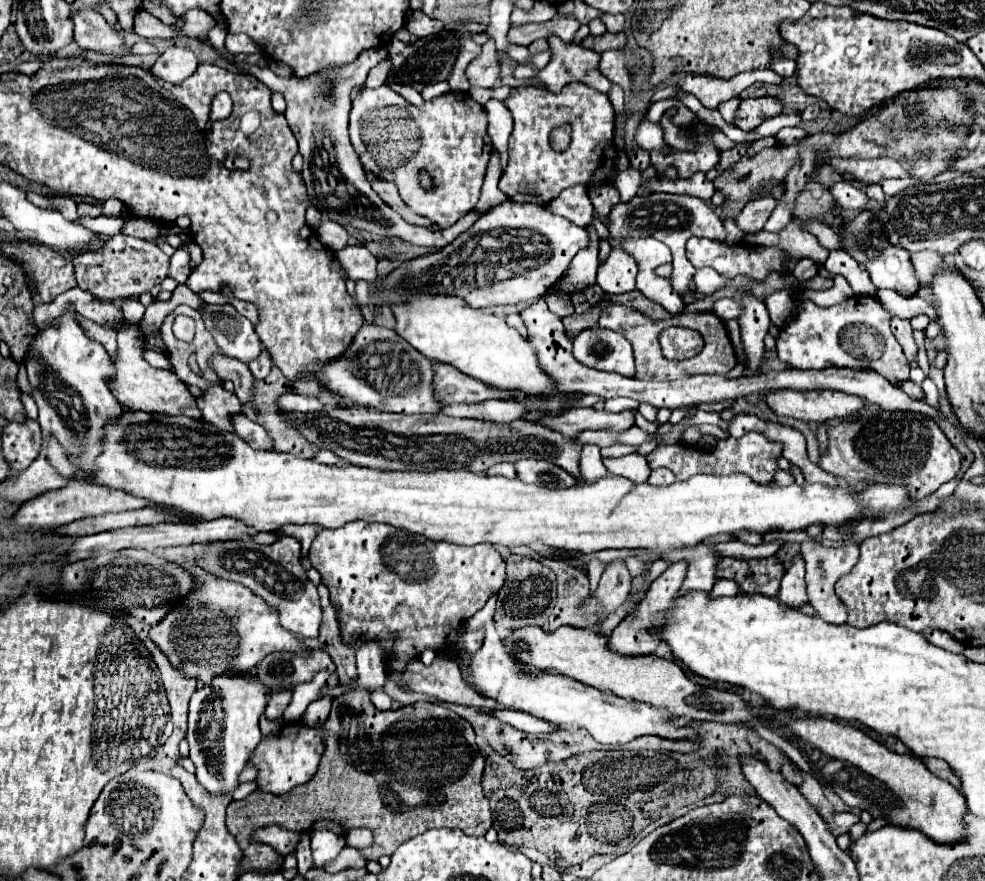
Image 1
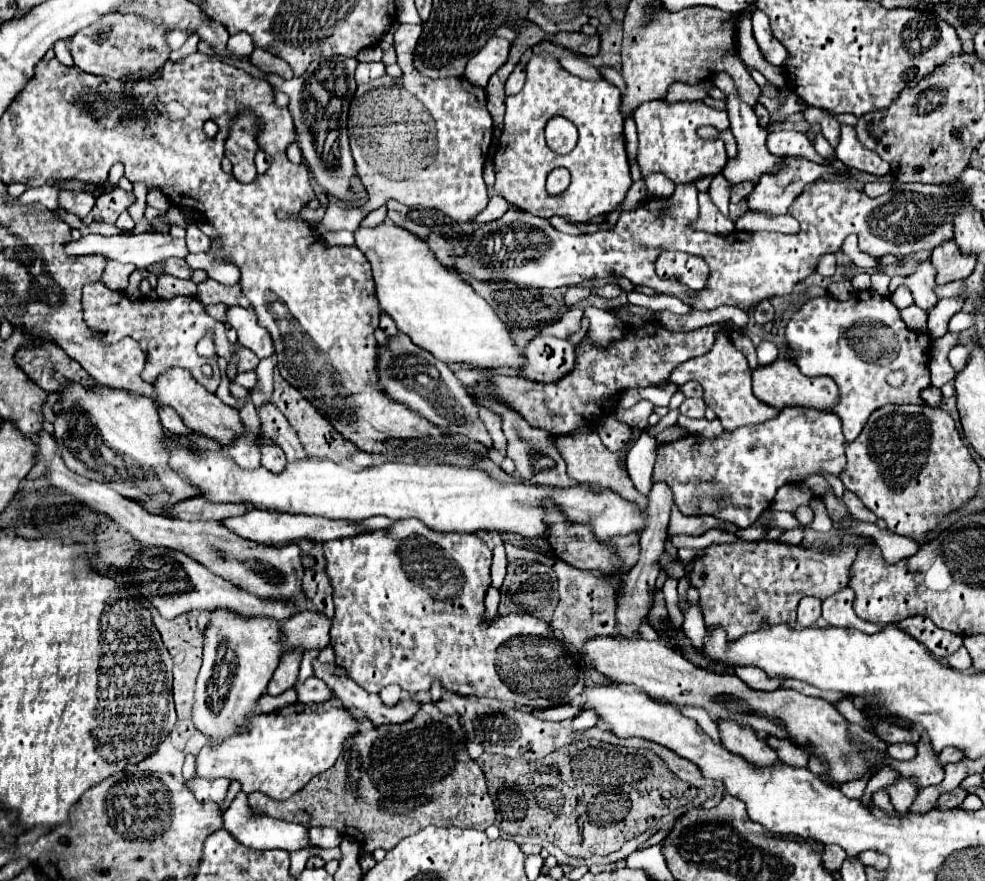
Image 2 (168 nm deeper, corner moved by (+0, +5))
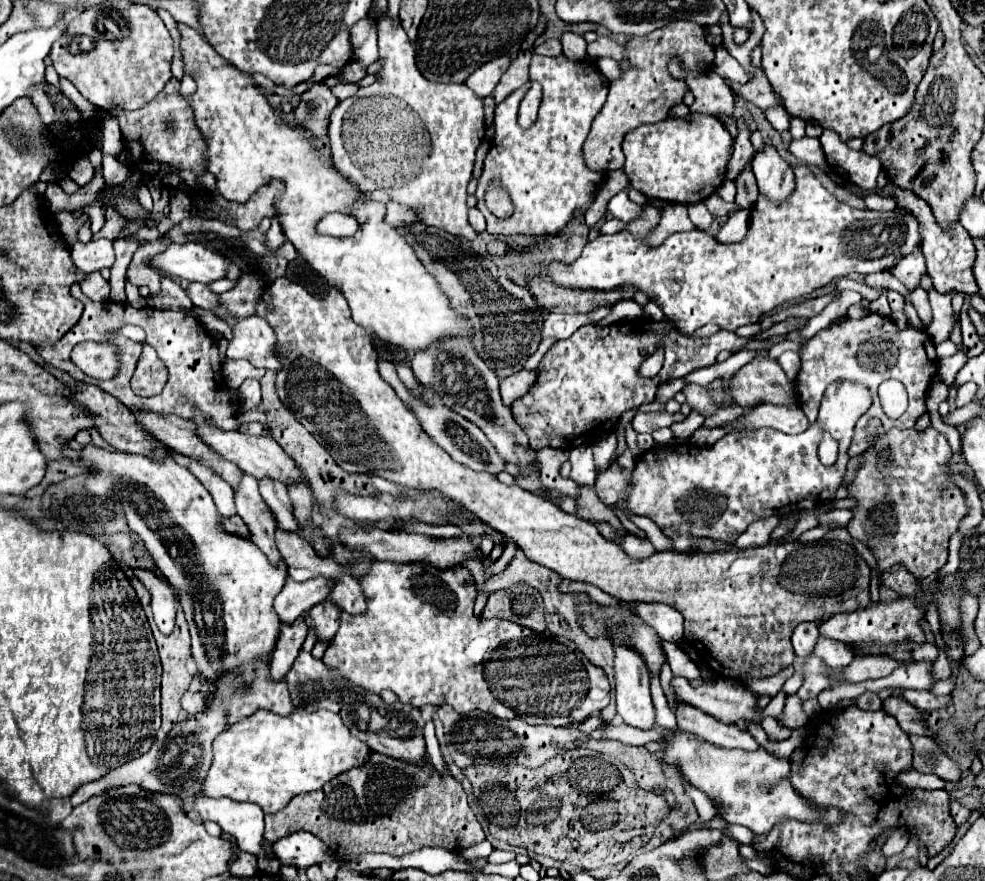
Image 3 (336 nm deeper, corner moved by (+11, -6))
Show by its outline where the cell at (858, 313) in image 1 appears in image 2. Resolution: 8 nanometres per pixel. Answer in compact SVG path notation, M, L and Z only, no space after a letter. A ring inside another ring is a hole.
M861 291L859 295L851 295L851 299L847 299L847 301L837 301L837 299L831 299L829 295L807 301L805 305L801 305L791 315L791 321L787 323L787 331L785 331L785 341L799 349L799 357L795 363L803 375L807 375L807 377L831 377L837 383L839 403L831 411L841 417L847 443L851 443L859 437L863 425L867 423L869 415L875 409L879 409L887 403L923 405L921 391L931 385L931 379L929 379L931 337L927 333L917 333L917 331L907 329L907 325L901 321L899 311L891 303L891 299L883 297L875 291ZM895 369L901 369L907 373L907 381L899 389L891 387L885 381L887 373L895 371Z

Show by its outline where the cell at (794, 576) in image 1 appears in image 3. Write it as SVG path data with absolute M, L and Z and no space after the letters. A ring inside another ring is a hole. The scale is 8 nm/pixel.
M800 622L792 634L792 646L794 646L796 656L806 658L814 650L816 638L818 638L818 624Z

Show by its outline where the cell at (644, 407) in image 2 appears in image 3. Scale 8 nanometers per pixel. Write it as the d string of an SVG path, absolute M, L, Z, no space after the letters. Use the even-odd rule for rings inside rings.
M664 410L662 412L638 412L634 418L632 418L632 428L634 432L654 432L656 428L662 428L662 426L670 426L672 422L682 422L684 420L684 414L682 412L676 412L674 416L672 414L666 414Z

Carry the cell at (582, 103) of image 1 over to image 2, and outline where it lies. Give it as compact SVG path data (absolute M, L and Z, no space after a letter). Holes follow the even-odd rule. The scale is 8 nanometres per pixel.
M539 53L533 55L527 63L527 81L521 93L511 95L505 99L507 113L505 113L505 127L499 139L499 149L495 153L495 193L499 193L507 203L537 215L537 217L553 217L559 215L571 223L589 223L597 215L605 215L613 211L627 195L631 187L631 173L629 173L629 159L625 153L625 139L623 139L623 115L617 111L621 101L621 91L605 81L585 81L581 77L575 77L567 73L555 55L551 53ZM551 117L565 117L579 129L579 143L573 149L573 153L557 155L553 153L547 143L543 129ZM555 167L567 167L571 173L571 185L561 195L549 195L545 191L545 179Z

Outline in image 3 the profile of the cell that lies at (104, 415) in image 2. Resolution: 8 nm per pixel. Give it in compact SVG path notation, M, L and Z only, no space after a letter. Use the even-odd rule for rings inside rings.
M90 442L80 448L80 460L90 464L84 480L90 494L96 494L98 478L100 488L122 492L120 504L130 530L144 540L156 568L180 592L180 606L192 636L192 656L206 684L242 666L268 660L280 636L272 600L288 578L284 560L270 564L252 540L222 530L210 492L192 472L178 466L164 446L156 446L152 456L146 456L106 450Z

